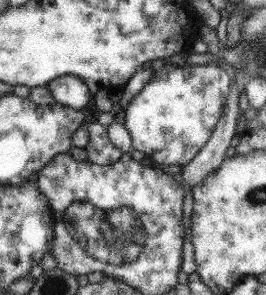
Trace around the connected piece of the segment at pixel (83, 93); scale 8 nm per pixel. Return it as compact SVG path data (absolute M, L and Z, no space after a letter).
M75 75L57 78L48 83L47 87L59 104L69 106L73 110L82 110L91 101L92 92L89 90L87 82Z

